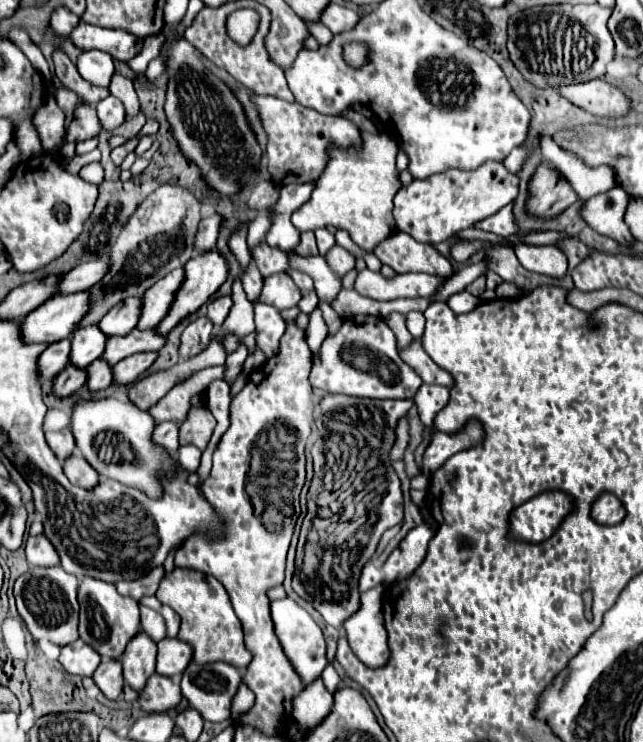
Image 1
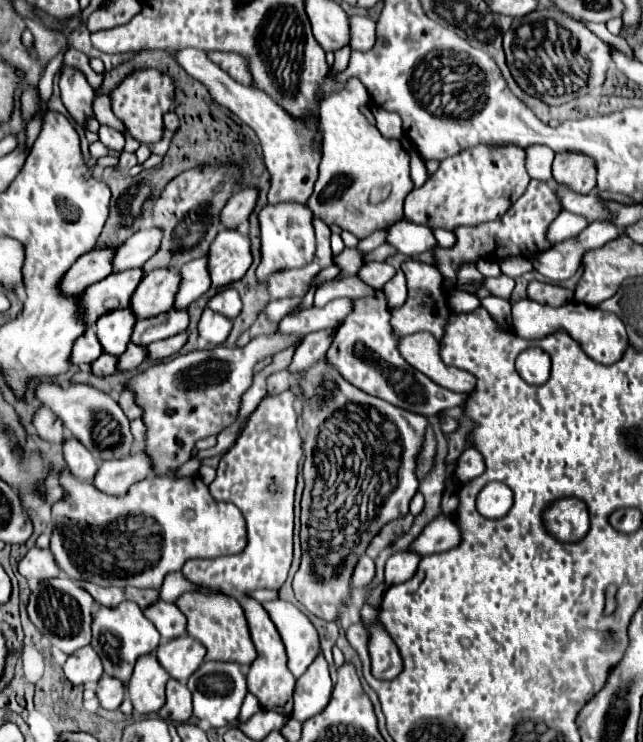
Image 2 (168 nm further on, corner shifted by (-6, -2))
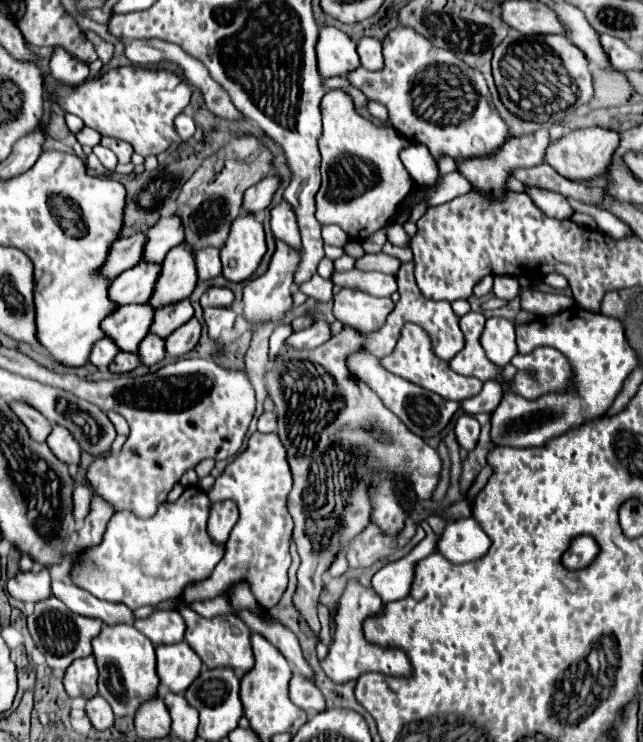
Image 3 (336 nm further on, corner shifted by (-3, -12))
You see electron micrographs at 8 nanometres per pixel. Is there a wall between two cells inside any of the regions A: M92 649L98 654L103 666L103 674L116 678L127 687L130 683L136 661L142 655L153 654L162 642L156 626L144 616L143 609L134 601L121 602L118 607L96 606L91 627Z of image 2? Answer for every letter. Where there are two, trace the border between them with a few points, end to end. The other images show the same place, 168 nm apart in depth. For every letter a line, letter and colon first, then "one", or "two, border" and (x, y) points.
A: one

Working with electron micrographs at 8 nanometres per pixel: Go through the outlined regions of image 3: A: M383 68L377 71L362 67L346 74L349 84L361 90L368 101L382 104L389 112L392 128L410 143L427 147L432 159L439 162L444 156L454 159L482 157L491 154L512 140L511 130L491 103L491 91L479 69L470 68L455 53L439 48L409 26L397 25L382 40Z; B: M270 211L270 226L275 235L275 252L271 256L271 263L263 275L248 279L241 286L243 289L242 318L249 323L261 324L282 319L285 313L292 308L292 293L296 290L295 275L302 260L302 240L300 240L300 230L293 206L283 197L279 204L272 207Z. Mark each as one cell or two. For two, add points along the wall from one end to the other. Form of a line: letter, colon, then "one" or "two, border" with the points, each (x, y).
A: one
B: two, border (275, 239), (282, 239), (293, 247), (300, 248)

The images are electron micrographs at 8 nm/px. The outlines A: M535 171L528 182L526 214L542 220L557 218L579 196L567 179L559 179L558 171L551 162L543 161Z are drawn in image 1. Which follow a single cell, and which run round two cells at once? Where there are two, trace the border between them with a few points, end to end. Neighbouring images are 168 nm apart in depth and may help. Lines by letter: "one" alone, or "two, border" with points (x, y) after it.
A: one

